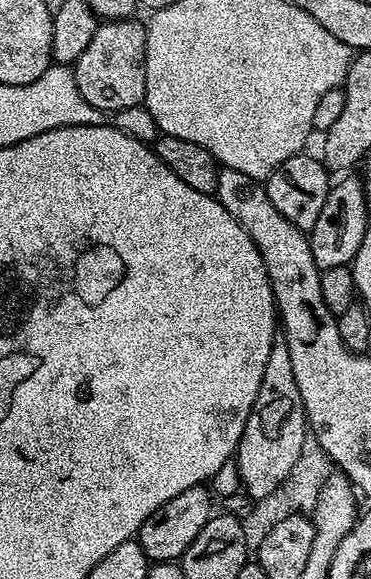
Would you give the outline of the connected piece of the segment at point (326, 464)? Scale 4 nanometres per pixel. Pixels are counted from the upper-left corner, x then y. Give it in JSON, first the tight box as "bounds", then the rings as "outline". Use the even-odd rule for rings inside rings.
{"bounds":[241,428,332,552],"outline":[[[309,428],[305,432],[303,449],[297,459],[292,473],[265,499],[257,501],[245,518],[241,519],[247,549],[256,552],[263,542],[268,530],[284,518],[313,511],[318,502],[319,492],[324,482],[332,474],[332,463],[327,453],[316,440],[316,434]]]}

